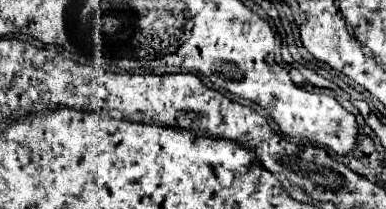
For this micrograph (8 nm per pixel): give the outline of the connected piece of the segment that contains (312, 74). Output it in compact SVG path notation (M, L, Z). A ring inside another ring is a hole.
M299 68L302 71L303 77L306 81L312 84L315 87L319 88L332 88L333 83L324 77L317 74L314 70L310 68Z

